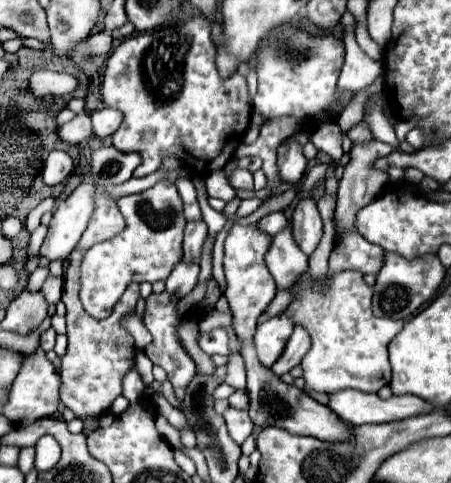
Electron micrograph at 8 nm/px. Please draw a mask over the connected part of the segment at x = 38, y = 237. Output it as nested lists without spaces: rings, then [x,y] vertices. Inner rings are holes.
[[[38,226],[34,232],[32,232],[32,238],[30,238],[30,244],[28,244],[28,256],[32,258],[38,250],[40,250],[40,246],[42,246],[42,242],[44,242],[44,236],[46,236],[46,226]]]

